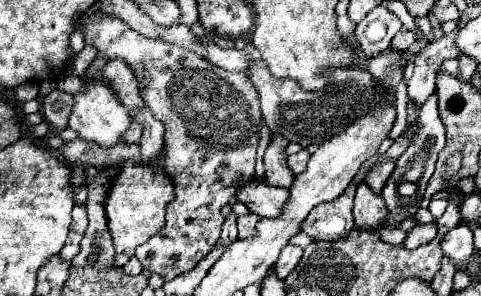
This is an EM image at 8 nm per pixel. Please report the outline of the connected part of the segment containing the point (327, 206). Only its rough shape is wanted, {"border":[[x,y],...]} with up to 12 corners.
{"border":[[378,152],[361,166],[343,195],[313,207],[301,231],[337,241],[353,229],[357,185]]}

